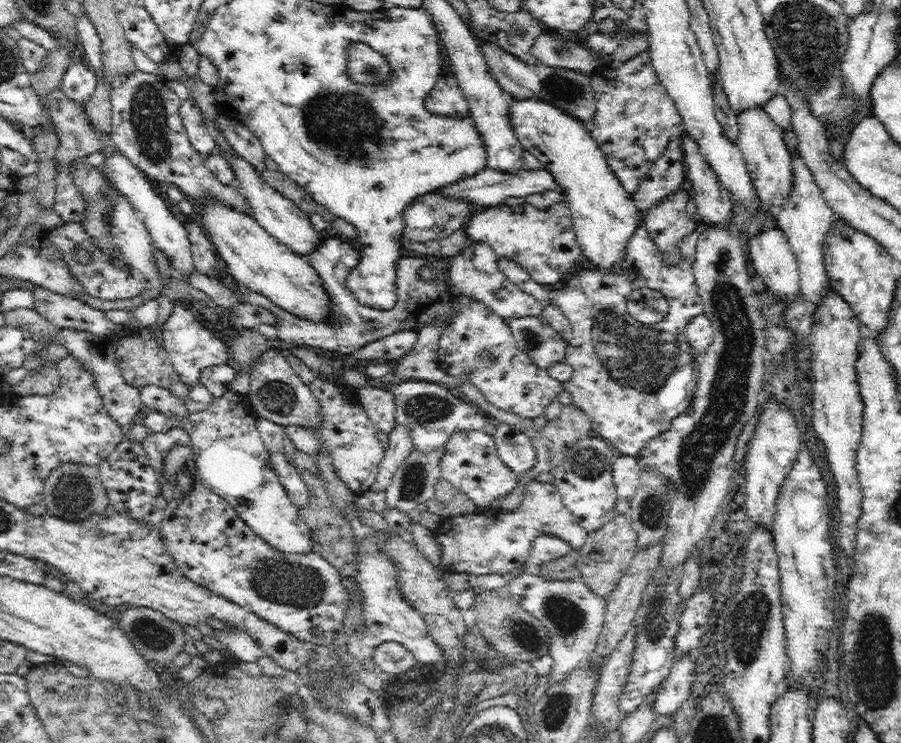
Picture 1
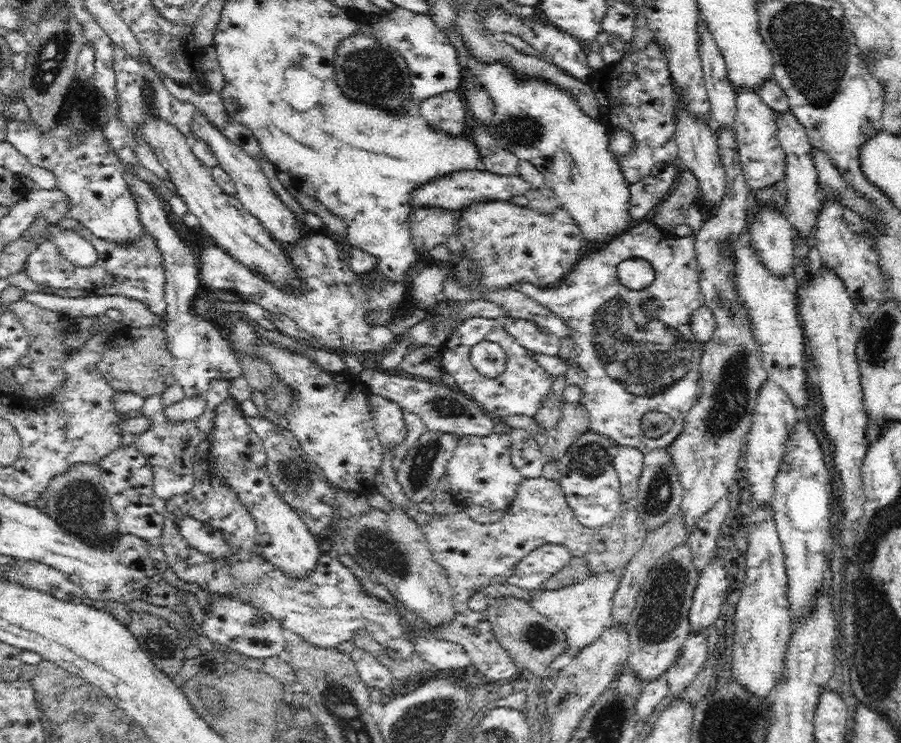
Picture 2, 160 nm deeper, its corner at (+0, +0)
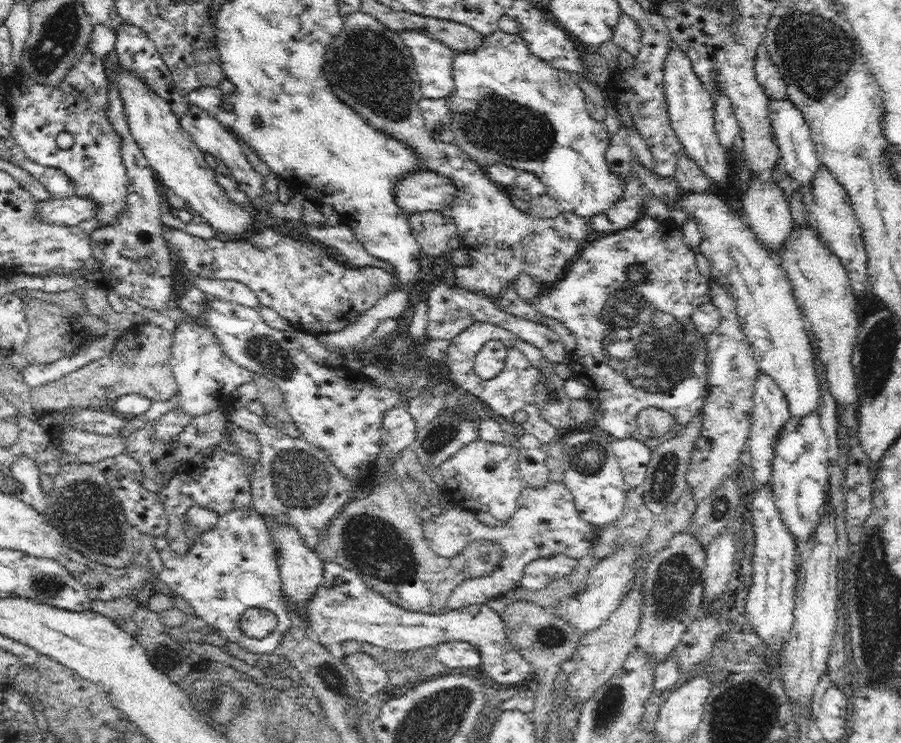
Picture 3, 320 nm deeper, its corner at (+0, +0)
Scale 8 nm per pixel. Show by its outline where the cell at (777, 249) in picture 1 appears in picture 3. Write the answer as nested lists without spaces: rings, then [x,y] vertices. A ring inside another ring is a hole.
[[[752,175],[748,186],[747,191],[744,192],[739,201],[740,211],[750,218],[750,228],[756,234],[756,239],[768,251],[777,252],[778,249],[781,249],[782,243],[789,237],[791,230],[795,228],[795,221],[790,216],[792,212],[789,208],[789,198],[772,179],[760,182],[757,176]]]

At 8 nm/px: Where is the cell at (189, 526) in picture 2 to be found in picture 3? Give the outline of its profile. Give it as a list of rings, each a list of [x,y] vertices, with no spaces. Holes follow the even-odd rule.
[[[253,505],[247,509],[232,509],[218,519],[212,530],[200,535],[195,546],[181,557],[168,547],[159,551],[164,568],[158,576],[190,602],[196,614],[230,641],[238,642],[254,653],[274,653],[293,625],[294,616],[286,609],[286,601],[282,597],[284,593],[276,562],[277,549],[264,515],[256,511]],[[254,607],[267,608],[277,618],[273,632],[262,639],[246,637],[239,629],[239,618],[245,610]]]

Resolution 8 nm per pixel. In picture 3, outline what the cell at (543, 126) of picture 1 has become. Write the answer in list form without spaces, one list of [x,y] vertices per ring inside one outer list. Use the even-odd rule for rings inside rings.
[[[498,28],[495,33],[489,34],[487,37],[484,36],[480,48],[473,51],[474,52],[457,52],[456,56],[454,56],[454,64],[452,64],[455,87],[453,88],[453,93],[449,94],[448,99],[453,116],[452,124],[450,125],[452,134],[454,134],[453,143],[466,152],[466,154],[481,167],[486,166],[486,164],[501,162],[514,169],[525,170],[526,172],[535,174],[546,187],[548,196],[554,198],[560,205],[561,211],[571,211],[574,214],[580,215],[582,218],[590,220],[593,215],[614,208],[614,204],[622,198],[621,196],[625,189],[625,180],[619,176],[619,174],[612,172],[610,166],[607,165],[606,152],[609,134],[603,122],[599,123],[590,116],[590,113],[585,107],[584,93],[578,86],[578,83],[576,83],[577,77],[564,70],[557,70],[544,60],[534,56],[534,54],[530,52],[528,45],[526,45],[526,41],[520,37],[520,33],[506,33]]]

